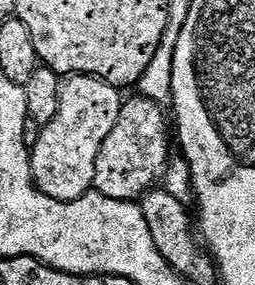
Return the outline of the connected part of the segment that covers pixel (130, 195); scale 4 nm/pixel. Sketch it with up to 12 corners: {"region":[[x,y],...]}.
{"region":[[152,99],[123,100],[96,155],[94,189],[137,202],[172,160]]}

